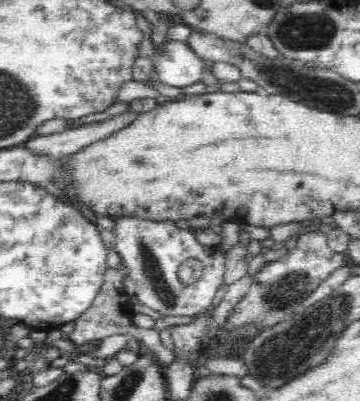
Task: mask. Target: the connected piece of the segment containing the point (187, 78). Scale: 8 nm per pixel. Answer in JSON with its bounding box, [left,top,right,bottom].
[150,38,202,87]

